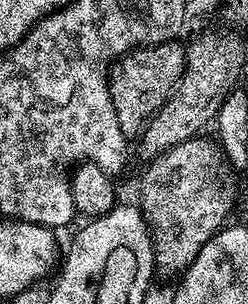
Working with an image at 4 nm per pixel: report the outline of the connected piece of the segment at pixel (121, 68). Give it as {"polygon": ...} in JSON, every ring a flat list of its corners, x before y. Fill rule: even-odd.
{"polygon":[[179,41,153,43,136,47,111,68,111,96,121,125,132,127,135,133,142,132,152,117,165,105,165,101,179,84,179,78,187,64,187,52]]}

